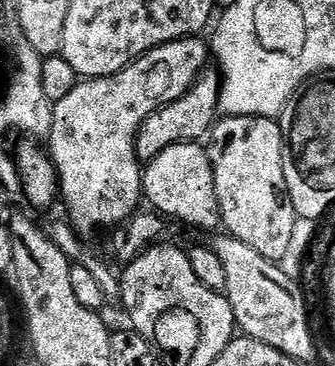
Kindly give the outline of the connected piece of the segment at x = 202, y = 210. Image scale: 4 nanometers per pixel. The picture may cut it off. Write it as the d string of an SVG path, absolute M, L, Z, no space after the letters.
M197 141L174 142L145 163L142 171L142 192L159 215L167 214L186 226L210 226L219 221L218 197L214 187L210 157Z

